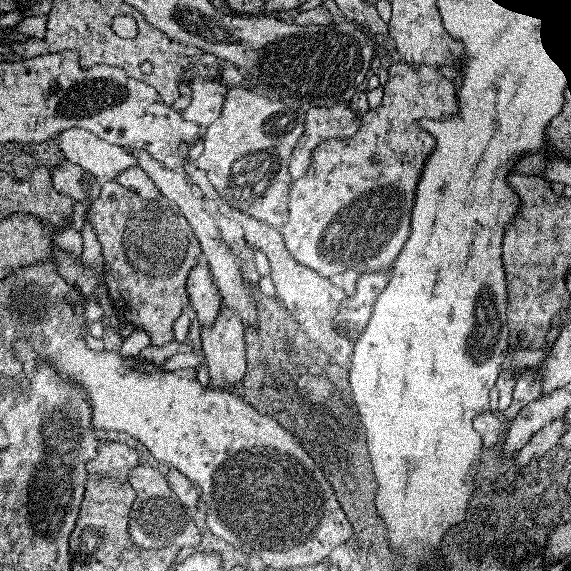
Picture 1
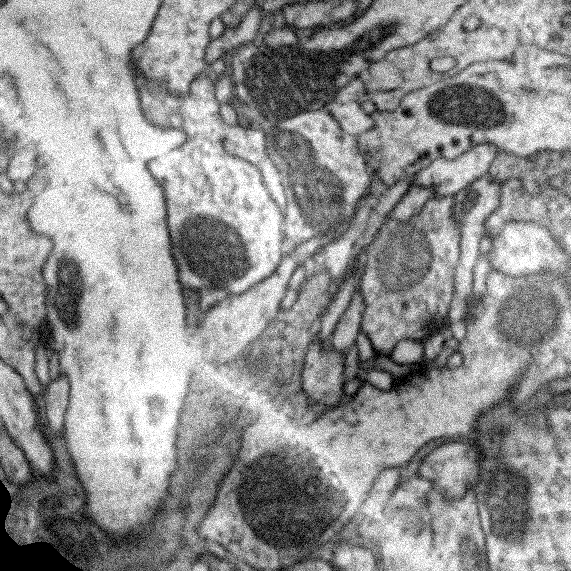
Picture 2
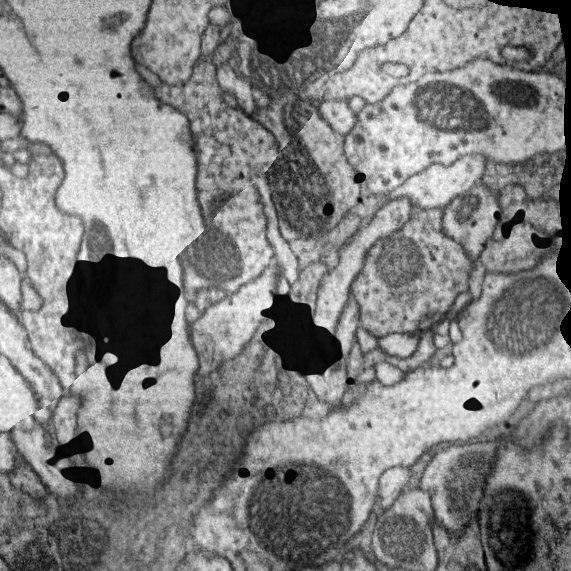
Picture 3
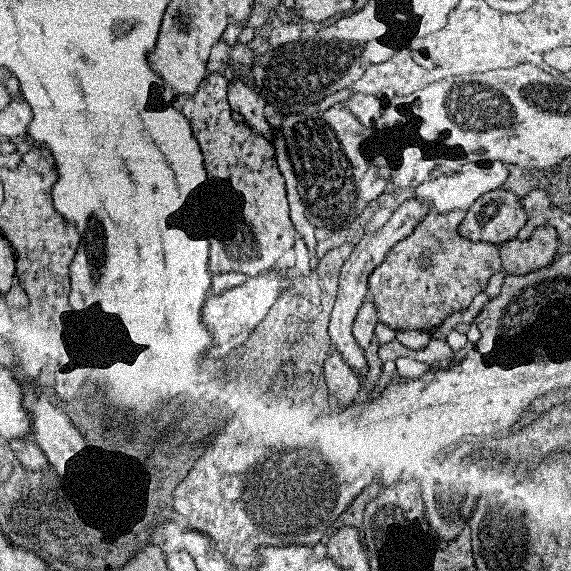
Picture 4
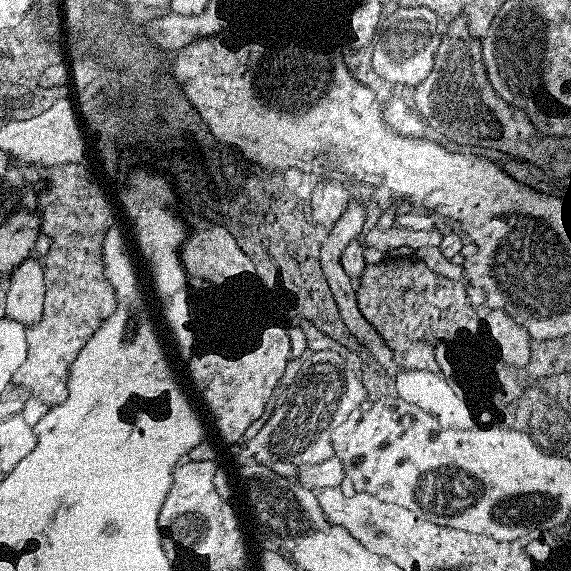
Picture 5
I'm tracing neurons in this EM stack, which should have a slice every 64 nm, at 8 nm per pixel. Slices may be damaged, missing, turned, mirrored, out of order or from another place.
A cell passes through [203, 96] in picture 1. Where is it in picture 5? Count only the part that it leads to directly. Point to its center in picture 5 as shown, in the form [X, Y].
[330, 472]

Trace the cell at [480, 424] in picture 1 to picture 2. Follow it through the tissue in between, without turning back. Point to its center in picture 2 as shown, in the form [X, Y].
[56, 400]

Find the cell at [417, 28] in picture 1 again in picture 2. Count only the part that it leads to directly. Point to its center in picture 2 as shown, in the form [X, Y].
[174, 52]

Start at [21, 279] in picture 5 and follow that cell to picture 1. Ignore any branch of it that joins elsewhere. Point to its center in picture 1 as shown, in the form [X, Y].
[566, 357]

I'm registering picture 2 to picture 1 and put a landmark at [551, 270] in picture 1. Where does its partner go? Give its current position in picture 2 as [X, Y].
[4, 262]

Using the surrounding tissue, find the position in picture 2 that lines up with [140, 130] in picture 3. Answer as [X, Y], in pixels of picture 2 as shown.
[145, 151]

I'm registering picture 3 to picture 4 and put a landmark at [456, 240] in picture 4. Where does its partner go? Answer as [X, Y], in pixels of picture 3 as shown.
[431, 241]

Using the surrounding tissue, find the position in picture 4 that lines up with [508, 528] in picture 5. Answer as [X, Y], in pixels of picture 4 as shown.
[533, 79]

